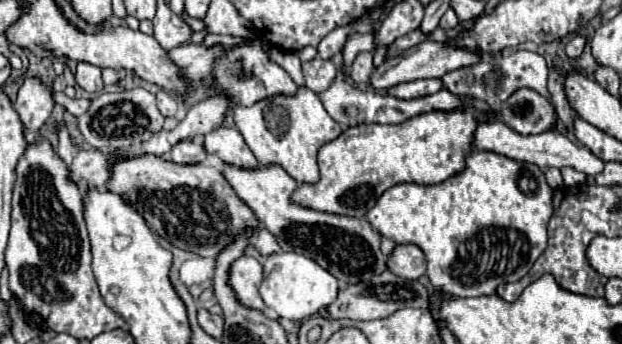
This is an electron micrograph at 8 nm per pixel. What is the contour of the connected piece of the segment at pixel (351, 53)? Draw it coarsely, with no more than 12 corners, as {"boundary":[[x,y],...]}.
{"boundary":[[374,33],[350,35],[344,47],[342,73],[362,51],[374,49]]}

